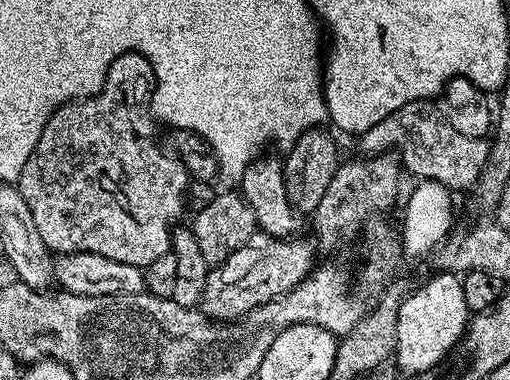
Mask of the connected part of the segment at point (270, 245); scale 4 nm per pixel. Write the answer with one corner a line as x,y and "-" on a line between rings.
260,238
234,250
226,262
215,265
209,271
199,311
209,320
241,320
246,313
297,288
314,268
312,248
300,239

